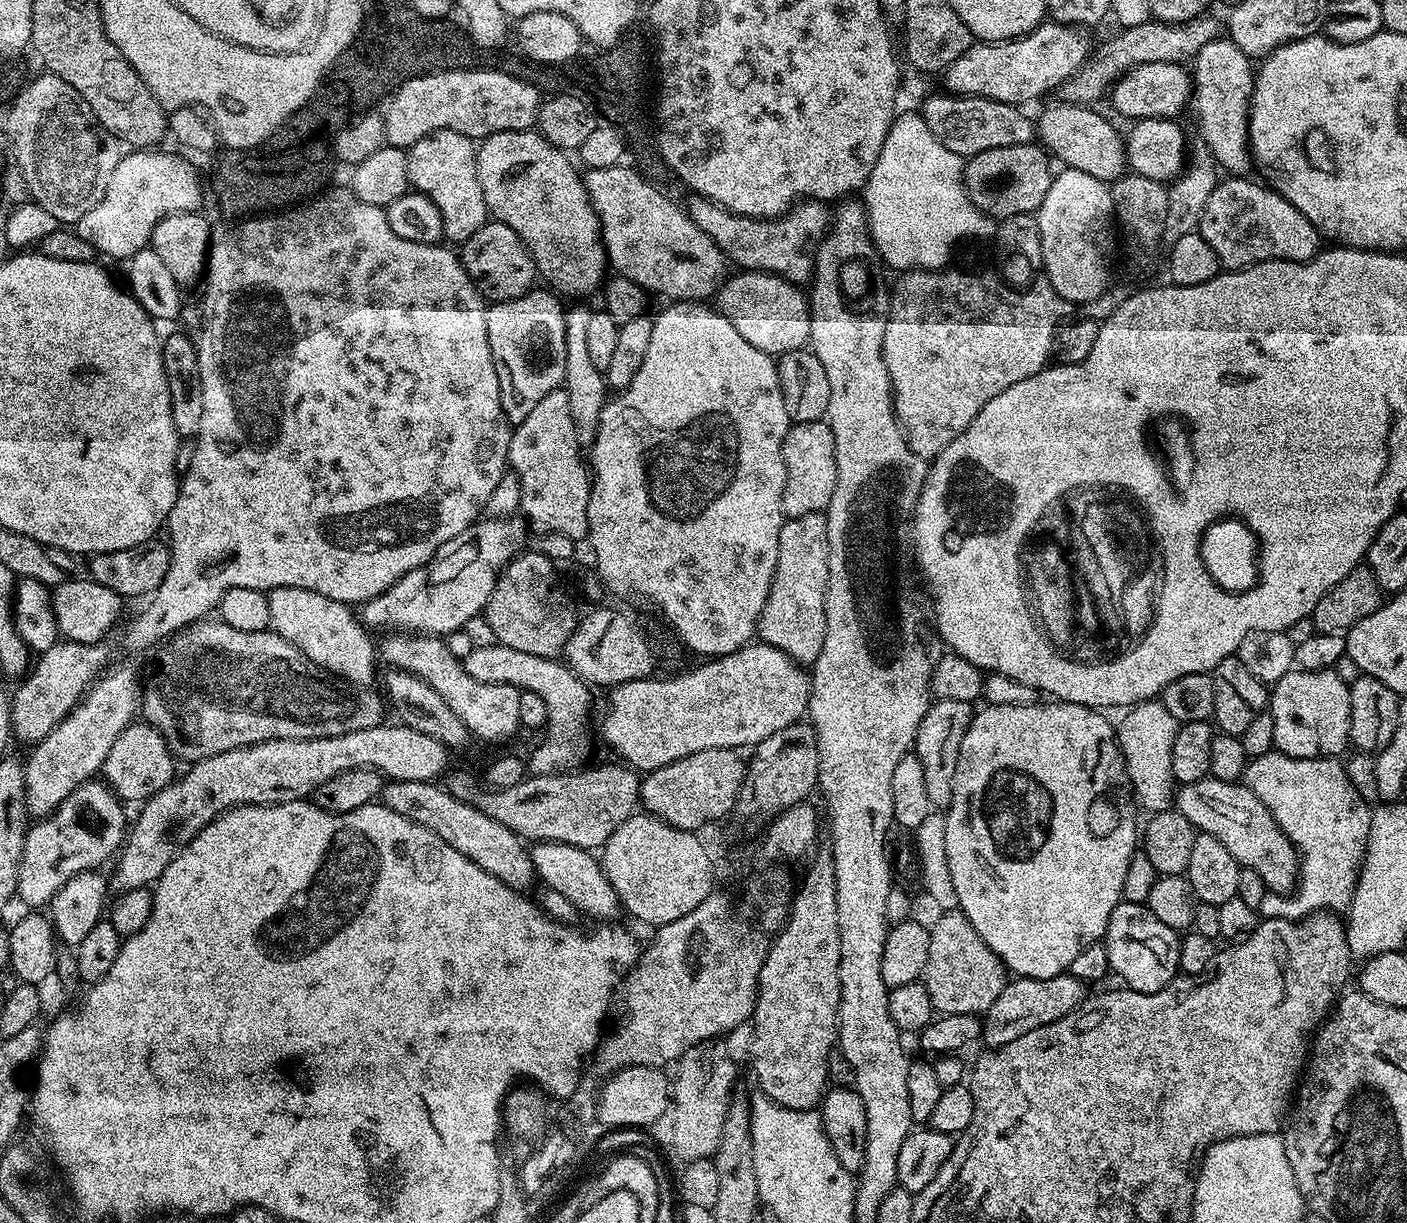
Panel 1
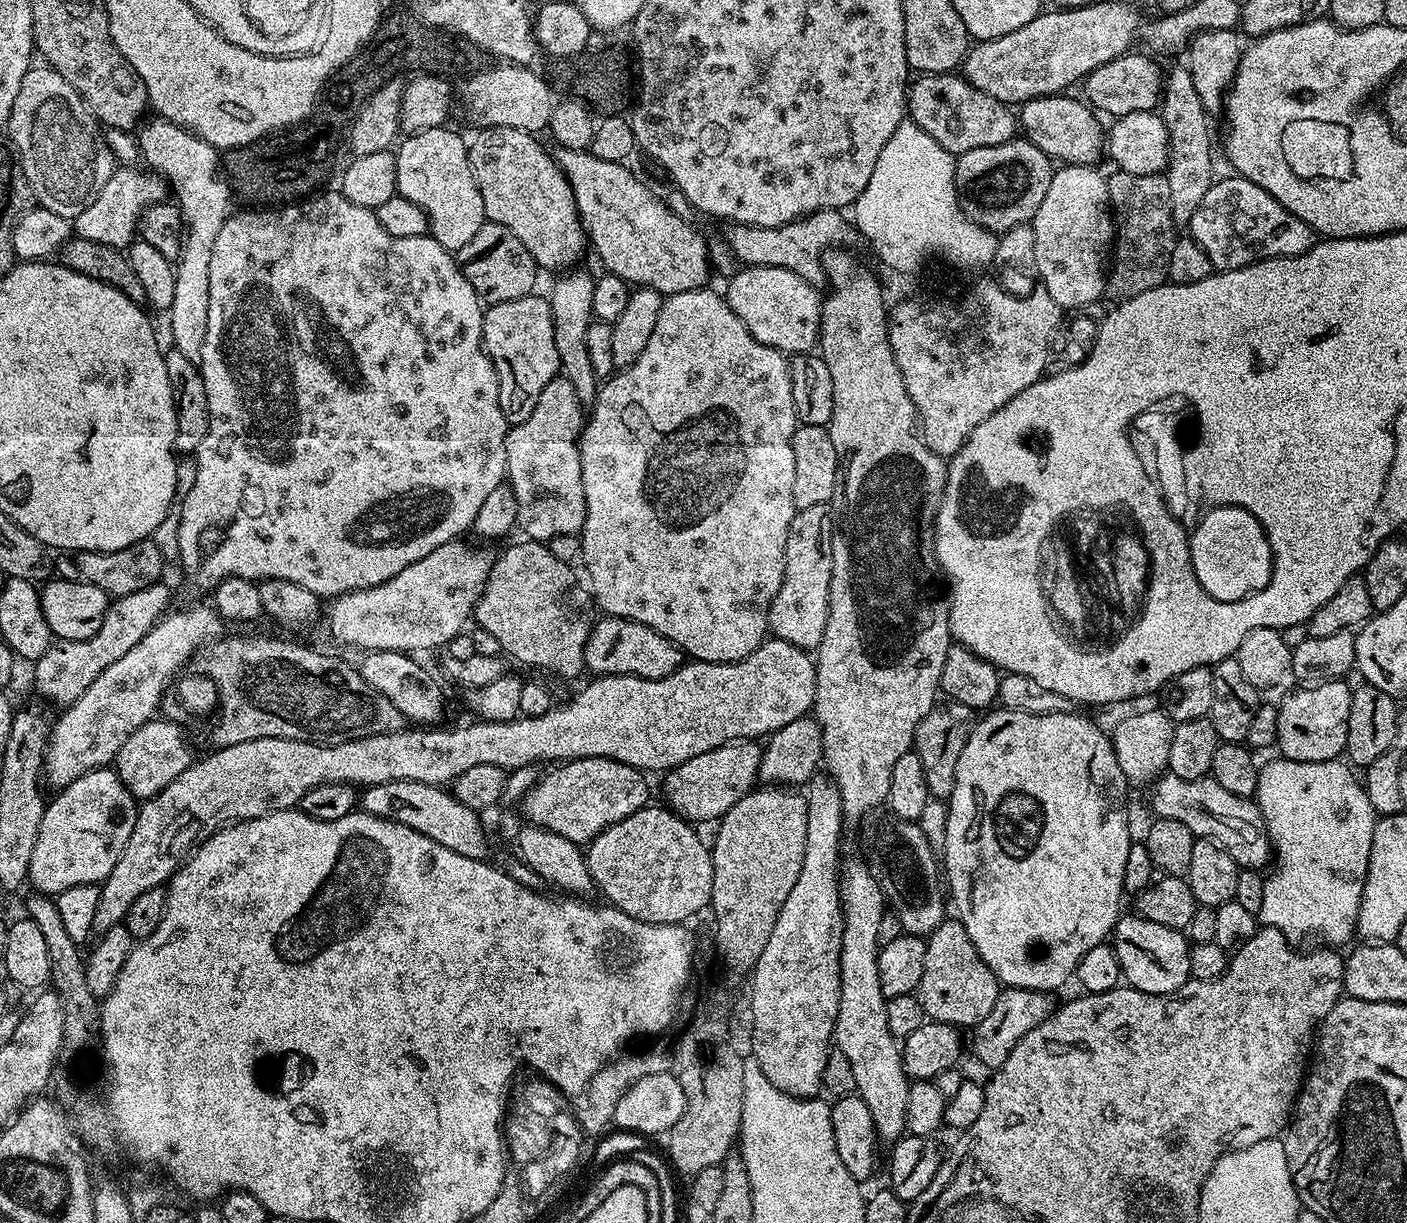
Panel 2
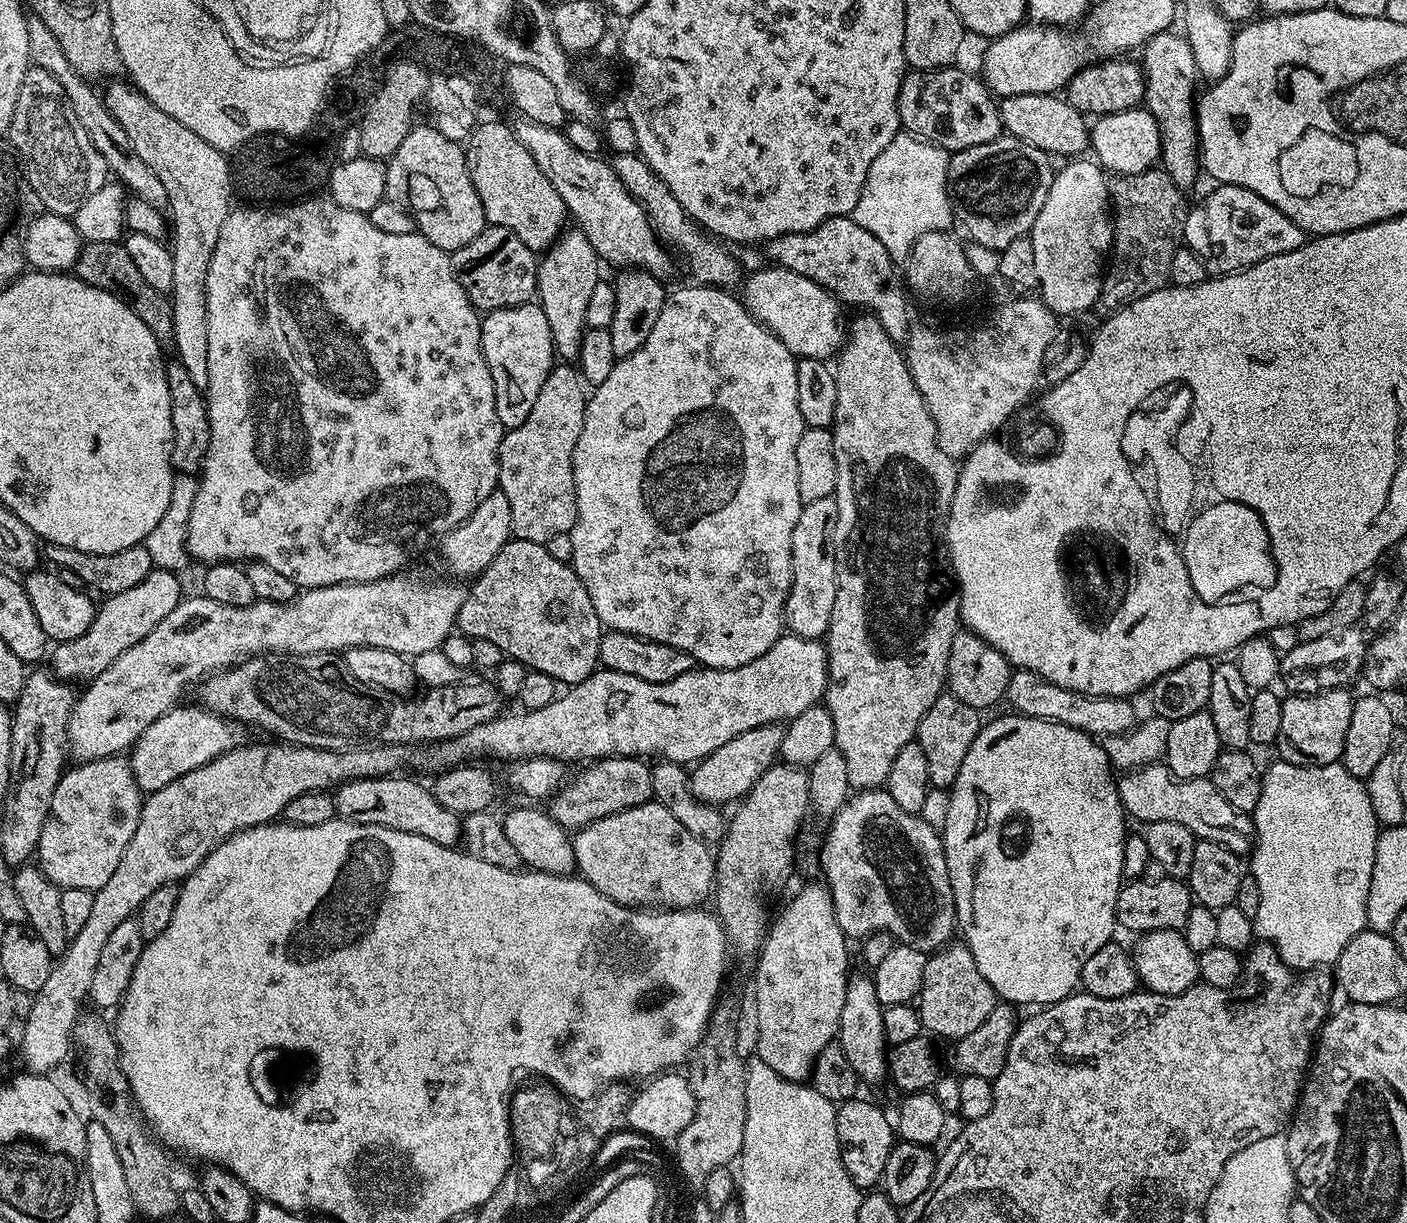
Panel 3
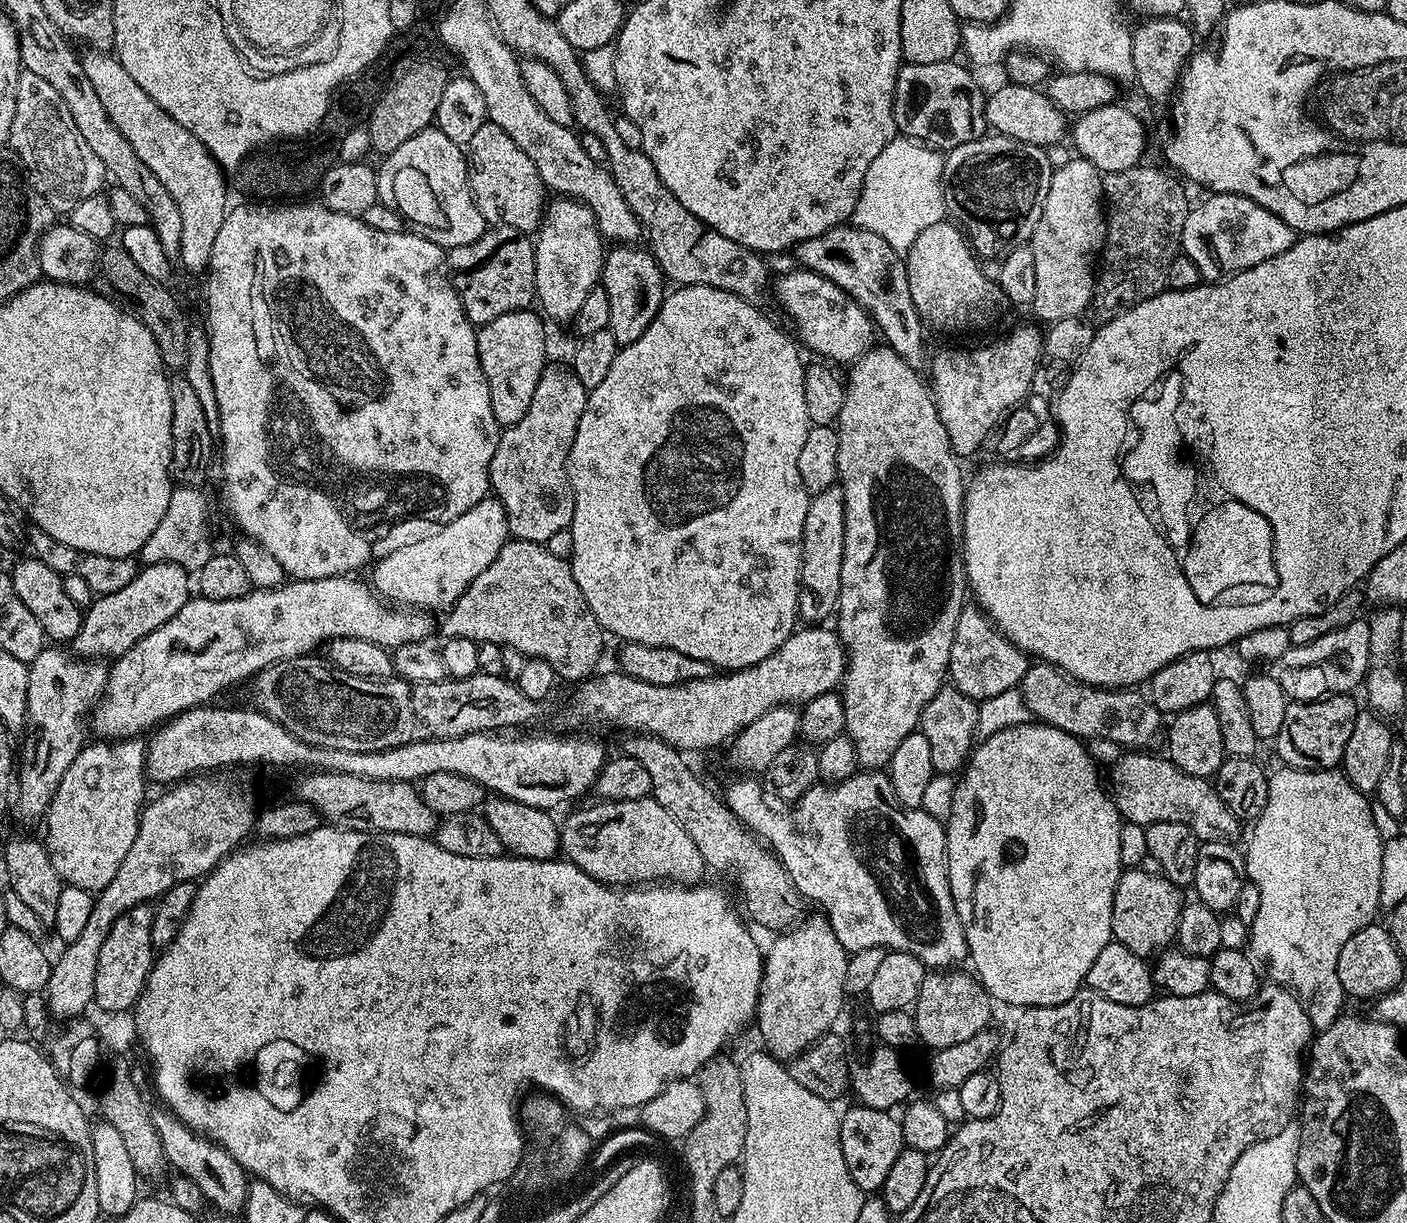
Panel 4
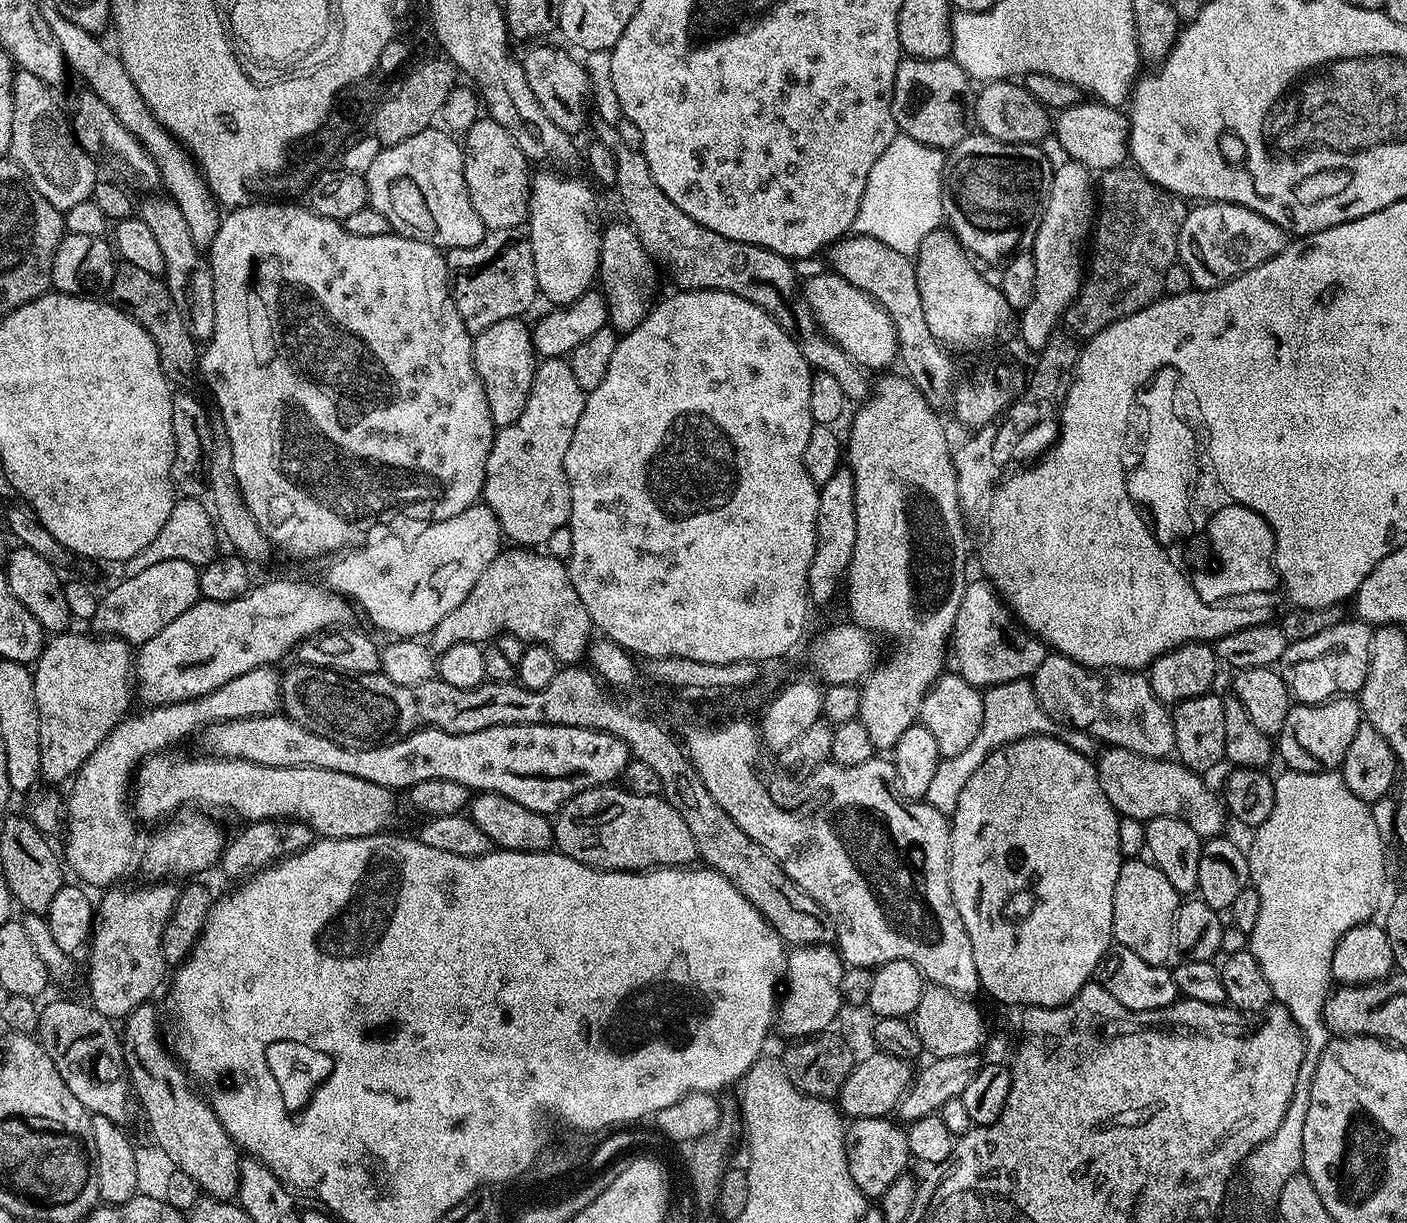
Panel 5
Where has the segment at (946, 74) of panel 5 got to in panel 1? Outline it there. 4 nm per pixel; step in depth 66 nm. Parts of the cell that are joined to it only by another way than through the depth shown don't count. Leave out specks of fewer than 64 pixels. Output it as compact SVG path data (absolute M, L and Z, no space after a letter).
M940 90L937 96L925 98L922 115L926 126L930 126L934 138L938 138L942 146L950 146L954 154L965 158L982 154L982 150L1031 144L1038 136L1038 128L1033 117L1031 120L1017 105L981 96L953 96Z

